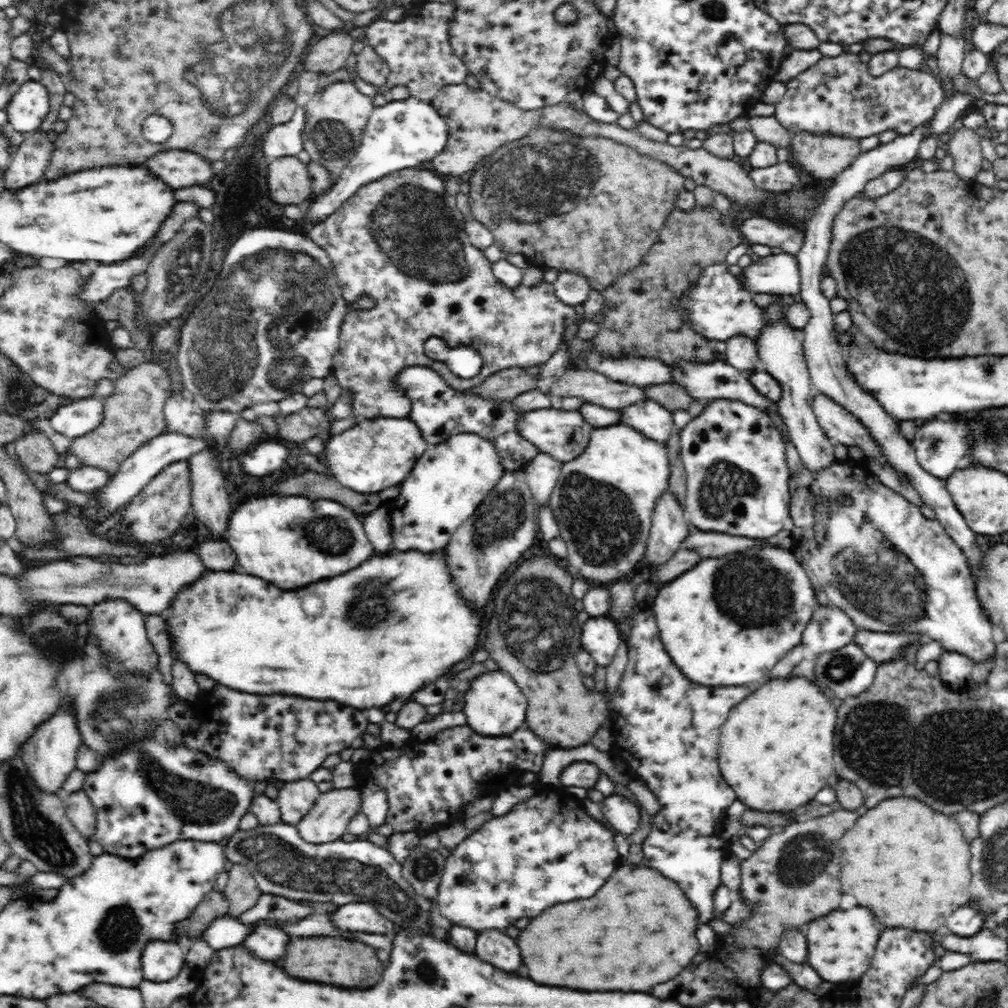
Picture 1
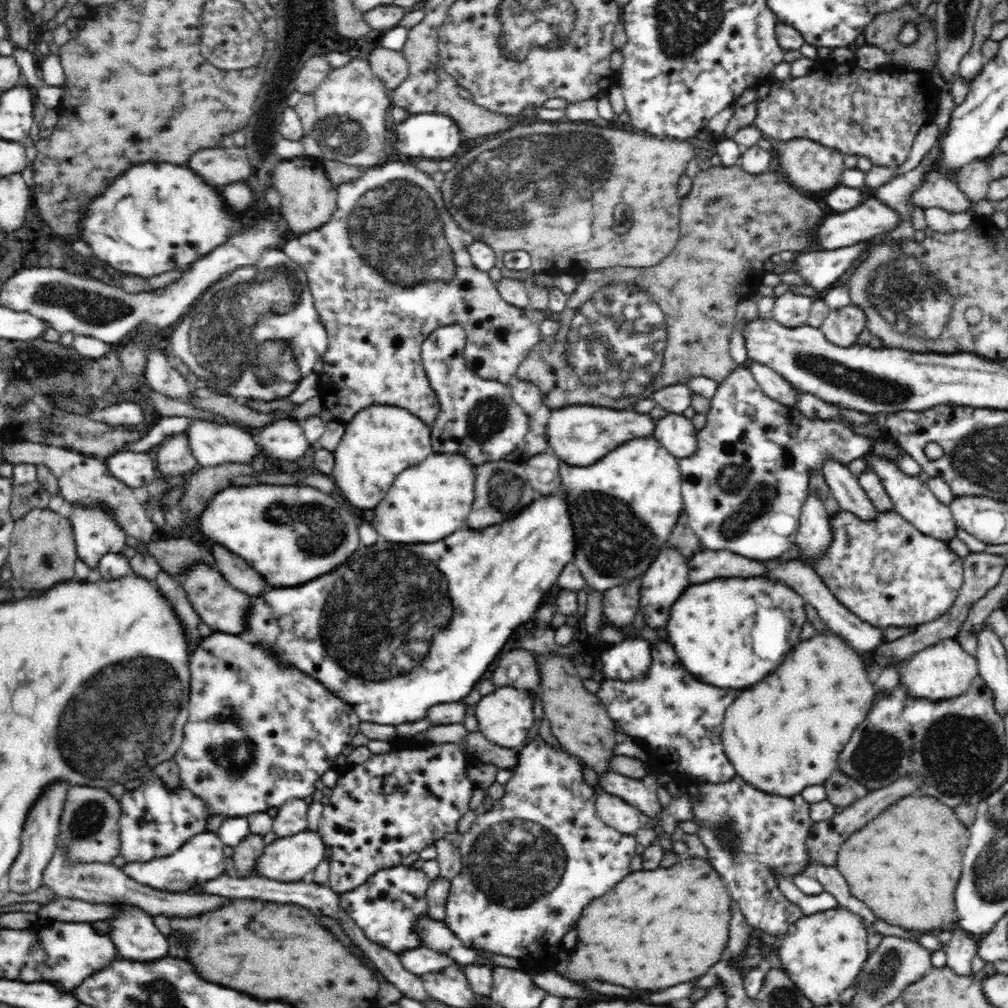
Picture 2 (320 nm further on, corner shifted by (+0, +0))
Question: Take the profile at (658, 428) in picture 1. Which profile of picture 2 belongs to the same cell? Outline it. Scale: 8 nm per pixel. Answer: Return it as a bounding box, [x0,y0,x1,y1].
[653,413,698,459]

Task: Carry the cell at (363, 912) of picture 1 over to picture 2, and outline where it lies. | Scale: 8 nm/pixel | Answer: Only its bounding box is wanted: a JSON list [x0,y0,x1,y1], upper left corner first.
[339,865,431,956]

